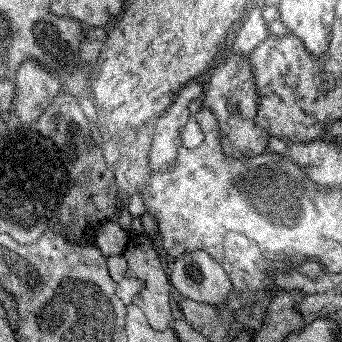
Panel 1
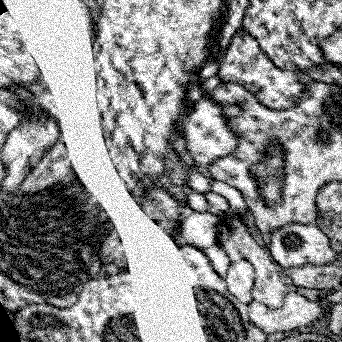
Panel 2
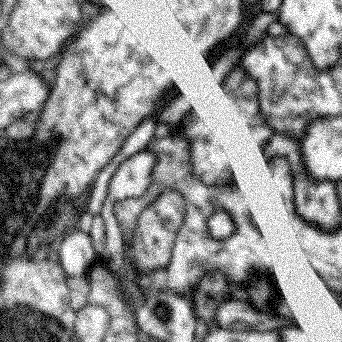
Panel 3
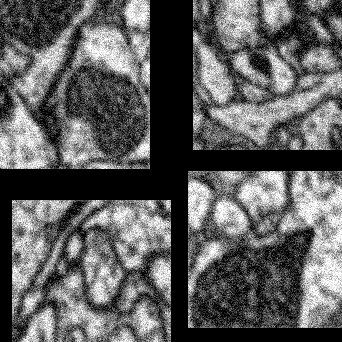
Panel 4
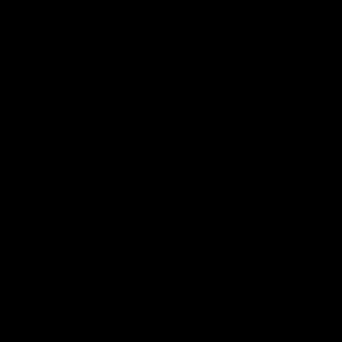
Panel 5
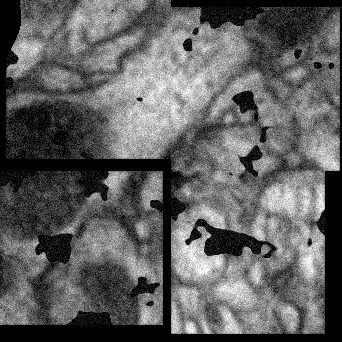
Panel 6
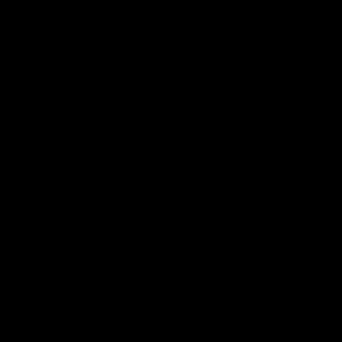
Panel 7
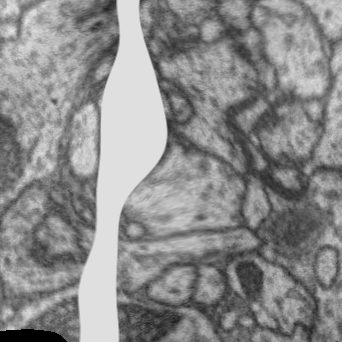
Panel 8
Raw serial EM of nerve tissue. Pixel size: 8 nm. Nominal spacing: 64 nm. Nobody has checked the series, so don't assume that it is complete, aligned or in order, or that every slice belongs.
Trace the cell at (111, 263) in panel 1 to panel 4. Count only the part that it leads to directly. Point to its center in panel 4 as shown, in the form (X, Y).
(140, 44)

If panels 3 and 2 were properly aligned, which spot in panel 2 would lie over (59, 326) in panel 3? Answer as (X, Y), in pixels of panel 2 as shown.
(219, 291)

